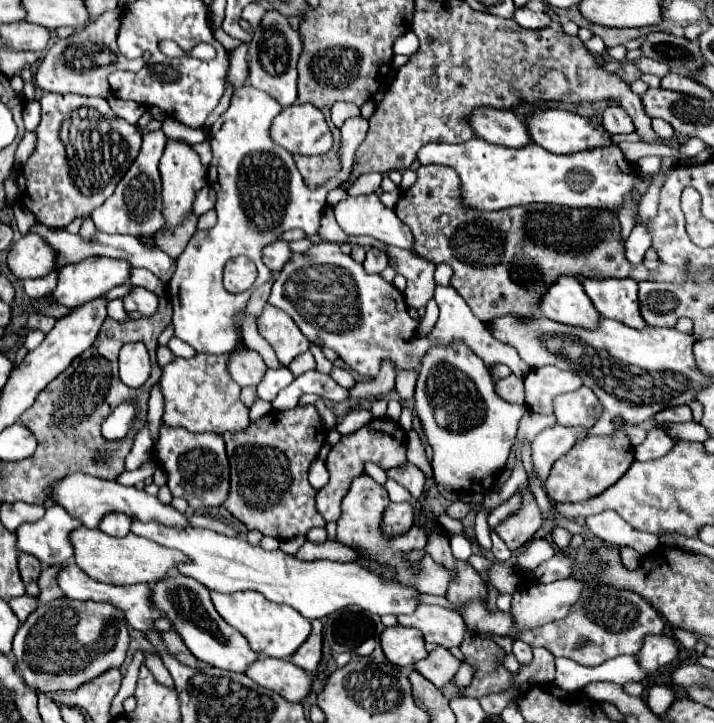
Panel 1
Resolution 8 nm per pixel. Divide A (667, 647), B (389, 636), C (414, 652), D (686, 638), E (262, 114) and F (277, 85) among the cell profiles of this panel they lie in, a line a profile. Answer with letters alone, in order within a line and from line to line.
A
B C
D
E
F

